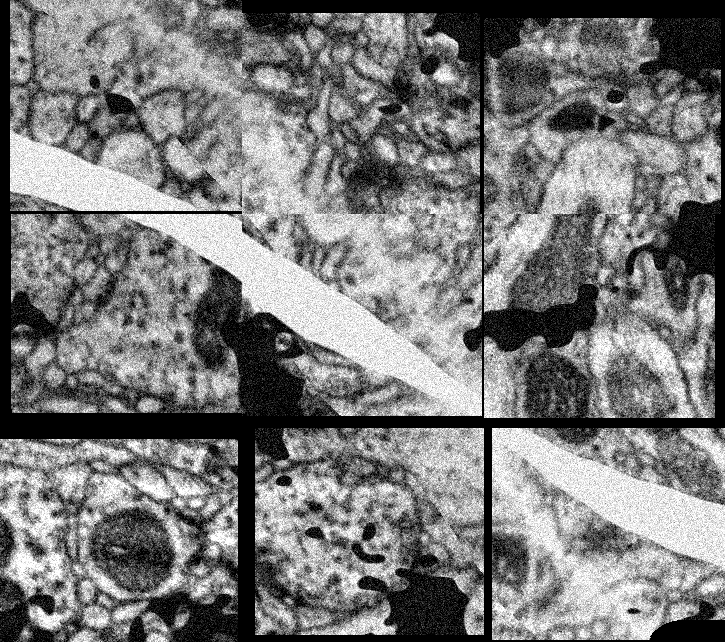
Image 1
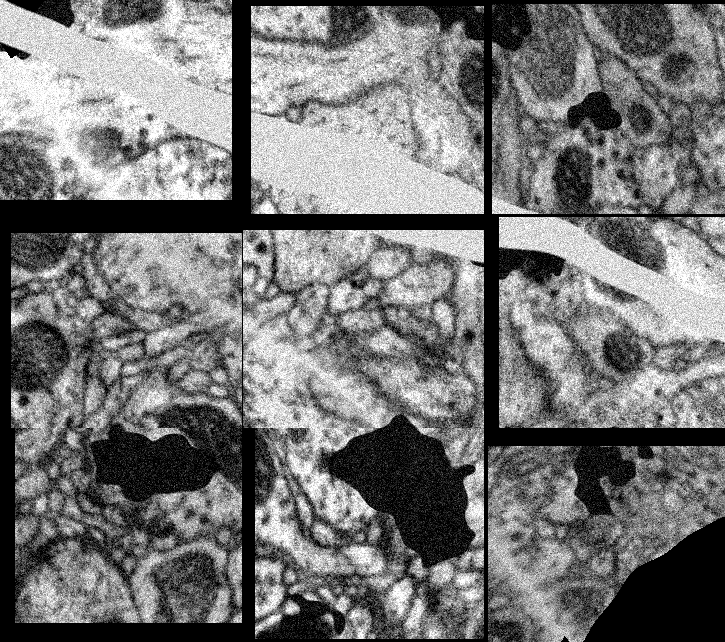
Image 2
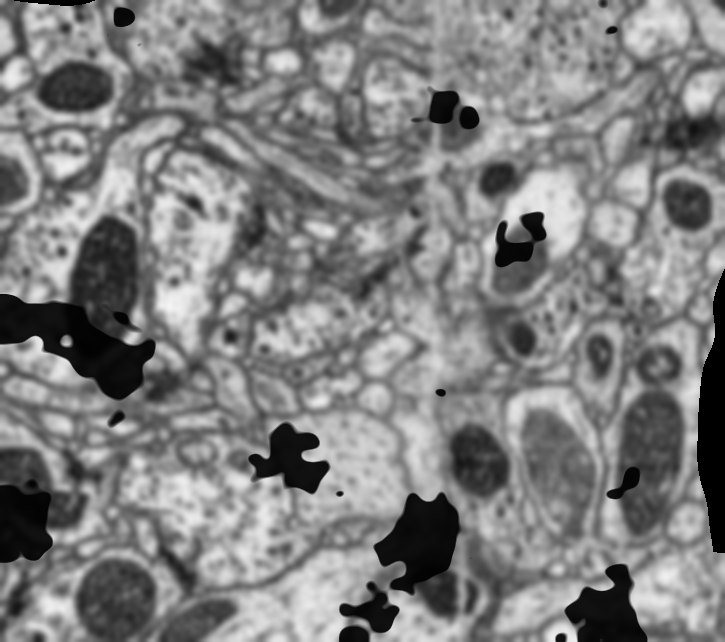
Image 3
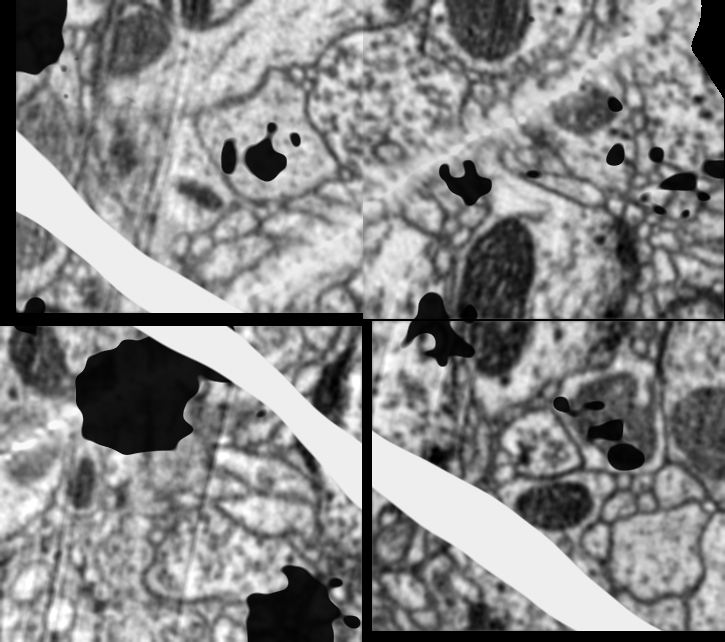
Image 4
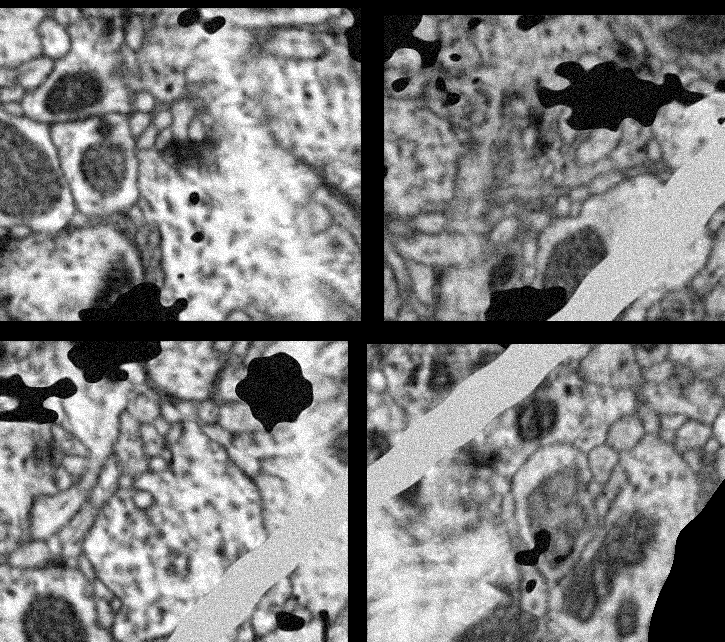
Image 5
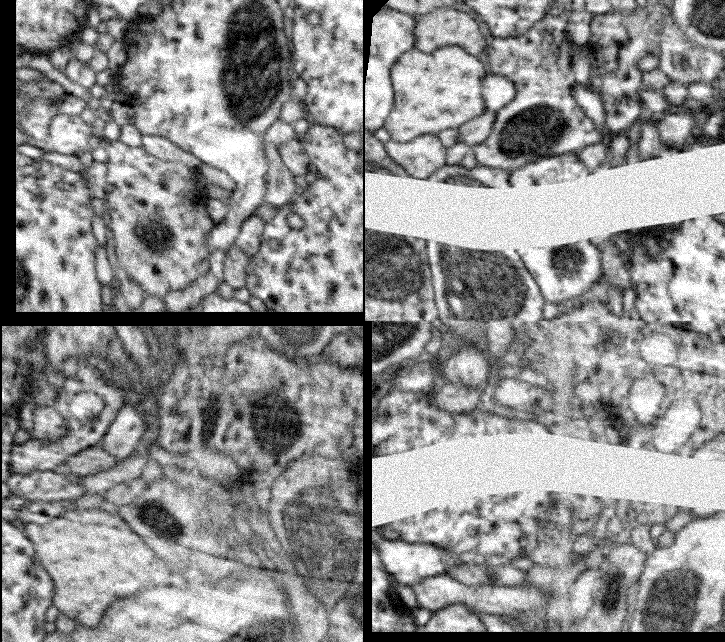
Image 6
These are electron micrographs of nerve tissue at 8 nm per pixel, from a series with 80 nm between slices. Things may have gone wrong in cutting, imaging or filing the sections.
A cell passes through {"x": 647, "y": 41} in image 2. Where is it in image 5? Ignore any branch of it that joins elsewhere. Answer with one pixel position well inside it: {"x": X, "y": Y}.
{"x": 624, "y": 577}

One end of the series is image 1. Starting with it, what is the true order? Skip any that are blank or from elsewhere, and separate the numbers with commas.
1, 3, 2, 4, 6, 5

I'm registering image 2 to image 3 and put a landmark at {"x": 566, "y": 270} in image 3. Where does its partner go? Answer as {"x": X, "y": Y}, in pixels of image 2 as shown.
{"x": 647, "y": 209}

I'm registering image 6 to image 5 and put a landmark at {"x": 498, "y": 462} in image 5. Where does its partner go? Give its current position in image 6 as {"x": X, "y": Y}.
{"x": 249, "y": 481}

